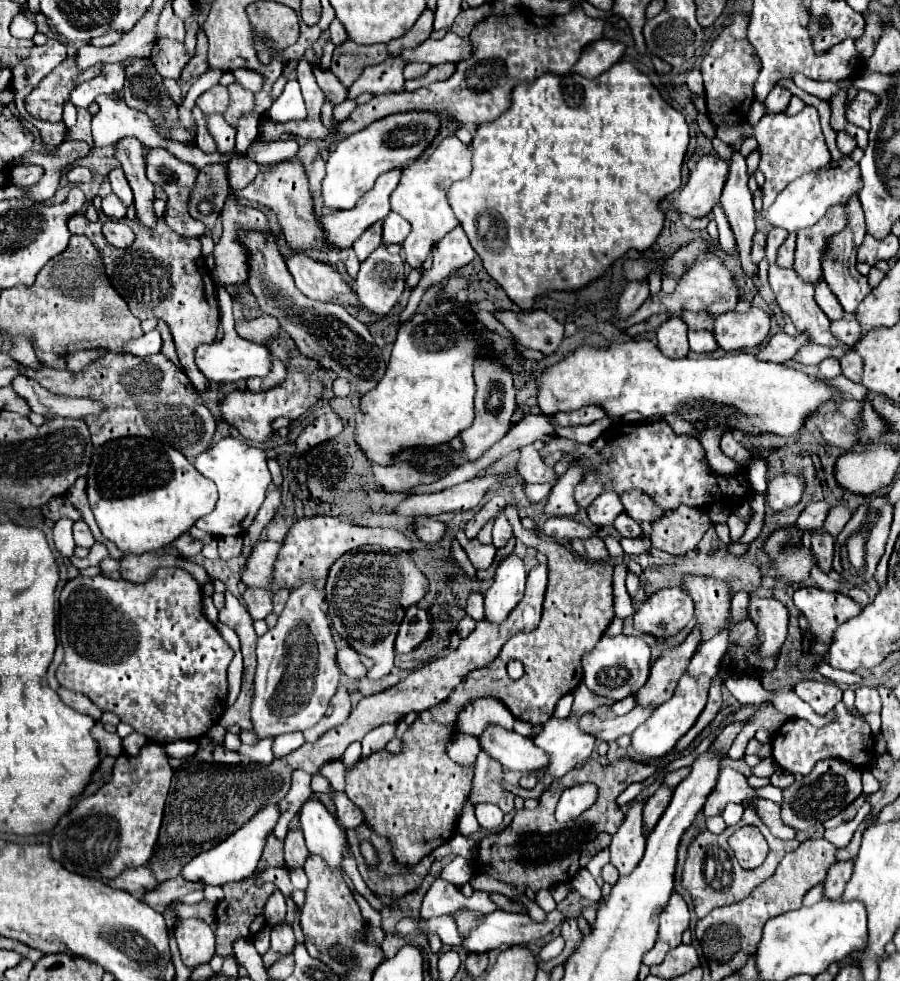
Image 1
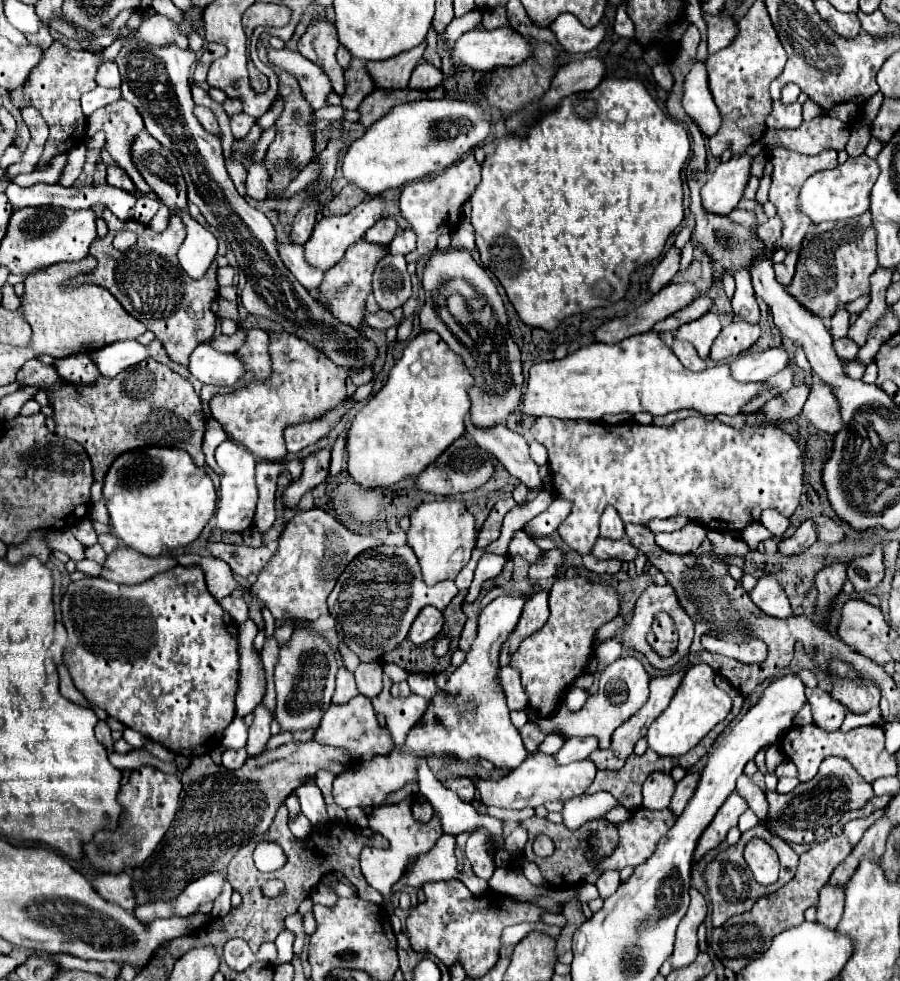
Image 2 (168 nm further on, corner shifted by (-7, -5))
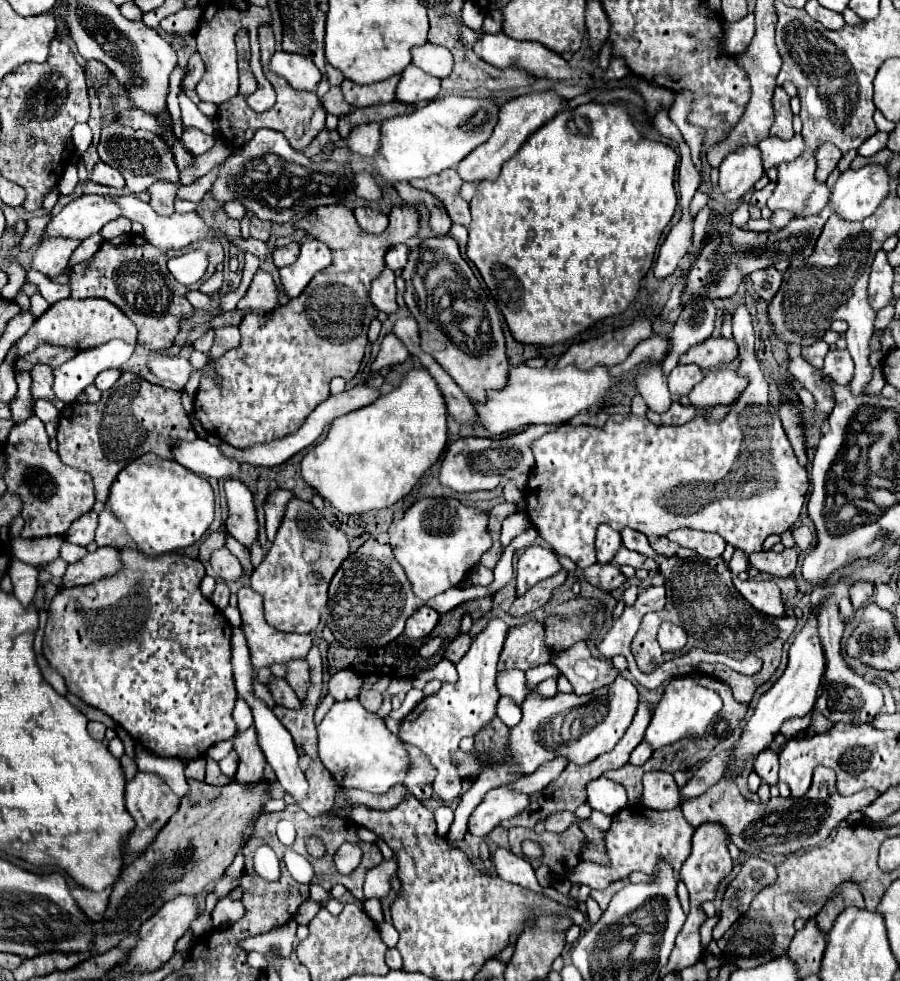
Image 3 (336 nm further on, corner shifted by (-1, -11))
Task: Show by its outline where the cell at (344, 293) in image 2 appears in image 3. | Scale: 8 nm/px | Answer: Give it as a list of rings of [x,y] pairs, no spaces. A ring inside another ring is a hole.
[[[345,205],[317,207],[317,209],[313,209],[307,217],[299,219],[299,221],[297,221],[297,229],[305,229],[305,231],[307,231],[309,235],[313,235],[315,239],[323,241],[323,243],[333,251],[333,263],[331,263],[327,269],[319,271],[319,273],[311,279],[311,283],[305,287],[305,291],[303,291],[299,297],[291,299],[287,305],[283,305],[283,307],[279,307],[277,311],[273,311],[273,313],[269,313],[269,315],[263,315],[263,317],[261,317],[261,315],[255,315],[255,313],[249,313],[249,315],[243,317],[243,321],[241,321],[241,325],[239,325],[239,329],[241,329],[241,347],[237,347],[237,349],[233,349],[233,351],[227,351],[223,357],[219,357],[219,359],[213,361],[215,371],[217,371],[217,377],[223,381],[221,387],[215,385],[215,379],[213,379],[213,377],[203,377],[203,379],[201,379],[199,391],[197,391],[197,395],[195,395],[195,417],[201,421],[201,425],[203,425],[211,435],[225,435],[225,439],[219,437],[219,439],[225,441],[225,443],[229,443],[229,445],[233,445],[233,447],[237,447],[237,449],[249,449],[249,447],[253,447],[253,445],[257,445],[257,443],[267,443],[267,441],[273,441],[273,439],[281,439],[281,437],[289,435],[291,431],[299,429],[301,423],[303,423],[303,419],[307,419],[307,415],[309,415],[321,401],[325,401],[325,399],[329,397],[329,383],[331,383],[333,377],[355,377],[357,371],[359,371],[361,359],[363,359],[363,349],[365,349],[365,343],[367,343],[367,329],[369,329],[369,323],[371,323],[373,317],[377,317],[377,309],[375,309],[373,303],[369,301],[369,285],[371,285],[371,281],[379,275],[379,271],[383,271],[383,267],[385,267],[385,253],[389,251],[389,247],[399,245],[399,243],[405,243],[407,239],[411,239],[411,237],[417,233],[417,219],[419,219],[419,213],[417,213],[413,207],[395,207],[395,209],[389,213],[389,227],[387,227],[381,235],[369,235],[369,233],[361,231],[359,225],[357,225],[357,221],[355,221],[355,217],[353,217],[353,211],[347,209]]]

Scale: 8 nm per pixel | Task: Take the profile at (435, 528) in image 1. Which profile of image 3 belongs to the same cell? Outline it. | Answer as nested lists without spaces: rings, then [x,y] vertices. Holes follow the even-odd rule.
[[[421,499],[421,501],[417,501],[411,509],[405,511],[401,521],[391,523],[389,539],[391,539],[389,543],[393,545],[395,559],[403,565],[403,569],[413,585],[413,593],[423,601],[429,601],[431,597],[443,593],[445,589],[459,585],[467,577],[467,573],[479,563],[479,557],[491,547],[491,537],[487,533],[487,513],[473,509],[473,507],[465,507],[457,499]]]

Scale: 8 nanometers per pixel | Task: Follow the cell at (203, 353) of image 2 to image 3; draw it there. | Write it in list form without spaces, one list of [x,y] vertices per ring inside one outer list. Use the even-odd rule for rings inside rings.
[[[155,355],[149,359],[149,369],[165,381],[173,381],[179,387],[185,387],[189,377],[193,375],[193,367],[189,359],[185,357],[167,357],[167,355]]]

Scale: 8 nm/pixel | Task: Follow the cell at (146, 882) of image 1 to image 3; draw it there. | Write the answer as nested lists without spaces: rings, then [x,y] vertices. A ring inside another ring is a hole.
[[[73,885],[71,887],[71,895],[75,895],[77,905],[87,913],[89,919],[93,921],[101,921],[109,903],[109,895],[111,895],[111,887],[105,887],[103,891],[91,891],[85,889],[81,885]]]

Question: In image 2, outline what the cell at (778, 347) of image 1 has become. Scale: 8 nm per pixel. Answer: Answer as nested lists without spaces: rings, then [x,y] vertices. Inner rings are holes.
[[[767,349],[763,353],[753,355],[741,355],[737,359],[729,361],[731,377],[739,383],[751,383],[751,381],[763,381],[789,363],[789,355],[785,349]]]

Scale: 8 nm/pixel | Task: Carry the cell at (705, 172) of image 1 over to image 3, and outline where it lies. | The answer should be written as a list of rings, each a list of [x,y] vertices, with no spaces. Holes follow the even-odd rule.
[[[739,147],[729,153],[719,167],[719,191],[729,203],[739,201],[763,175],[757,147]]]

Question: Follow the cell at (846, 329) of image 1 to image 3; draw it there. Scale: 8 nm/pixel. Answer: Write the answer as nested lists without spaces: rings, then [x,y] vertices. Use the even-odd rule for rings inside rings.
[[[847,349],[829,351],[827,359],[825,359],[825,365],[823,365],[823,371],[827,375],[831,375],[835,383],[849,385],[849,381],[853,377],[853,359],[851,359],[849,351]]]

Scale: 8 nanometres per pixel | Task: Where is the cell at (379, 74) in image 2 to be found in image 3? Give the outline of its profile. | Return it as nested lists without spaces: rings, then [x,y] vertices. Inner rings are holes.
[[[393,75],[385,81],[377,81],[377,83],[369,83],[369,85],[351,83],[347,79],[341,83],[341,89],[343,89],[347,103],[351,103],[353,107],[369,107],[369,105],[393,101],[399,79],[401,79],[401,75]]]

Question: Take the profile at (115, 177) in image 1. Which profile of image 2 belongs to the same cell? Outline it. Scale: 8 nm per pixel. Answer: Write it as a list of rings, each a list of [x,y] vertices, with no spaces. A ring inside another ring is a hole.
[[[115,165],[107,167],[107,183],[109,183],[109,185],[113,185],[113,187],[127,189],[127,191],[133,191],[133,189],[135,189],[133,181],[129,179],[129,175],[127,175],[121,167],[115,167]]]

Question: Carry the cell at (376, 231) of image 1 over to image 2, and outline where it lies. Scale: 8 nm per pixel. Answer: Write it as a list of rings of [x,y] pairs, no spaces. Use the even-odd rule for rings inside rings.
[[[381,217],[373,227],[367,229],[365,239],[373,241],[373,243],[391,243],[391,239],[395,237],[397,231],[397,223],[391,217]]]

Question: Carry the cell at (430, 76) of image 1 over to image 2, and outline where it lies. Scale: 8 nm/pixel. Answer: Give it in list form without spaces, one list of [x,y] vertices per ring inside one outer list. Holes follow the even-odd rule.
[[[443,87],[429,89],[429,91],[413,91],[413,89],[383,91],[383,89],[375,89],[359,105],[359,113],[361,113],[359,125],[367,129],[369,125],[373,125],[379,117],[383,117],[397,103],[403,103],[403,101],[419,101],[419,99],[441,99],[441,97],[445,97],[445,89]]]

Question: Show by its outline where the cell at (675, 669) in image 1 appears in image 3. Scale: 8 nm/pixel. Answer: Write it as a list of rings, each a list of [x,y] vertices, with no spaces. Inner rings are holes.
[[[647,701],[639,703],[639,709],[637,709],[637,713],[635,713],[633,723],[629,725],[629,729],[625,731],[625,735],[621,737],[621,741],[615,745],[613,751],[599,755],[597,759],[593,759],[593,761],[587,763],[585,767],[579,767],[579,765],[575,765],[575,763],[569,763],[567,769],[559,775],[559,779],[555,779],[555,781],[553,781],[549,787],[545,787],[543,791],[537,791],[537,793],[531,795],[531,805],[529,805],[523,813],[519,813],[519,817],[513,817],[513,819],[509,819],[509,821],[503,821],[501,827],[505,827],[505,829],[509,829],[509,827],[533,827],[537,821],[544,821],[549,815],[557,811],[563,811],[563,809],[565,809],[565,811],[575,811],[579,805],[583,805],[583,803],[587,801],[585,785],[587,785],[589,781],[599,779],[601,773],[605,773],[605,771],[609,771],[609,769],[619,769],[619,767],[623,767],[623,765],[629,761],[631,751],[643,741],[645,729],[647,729],[651,717],[653,717],[653,705],[647,703]]]

